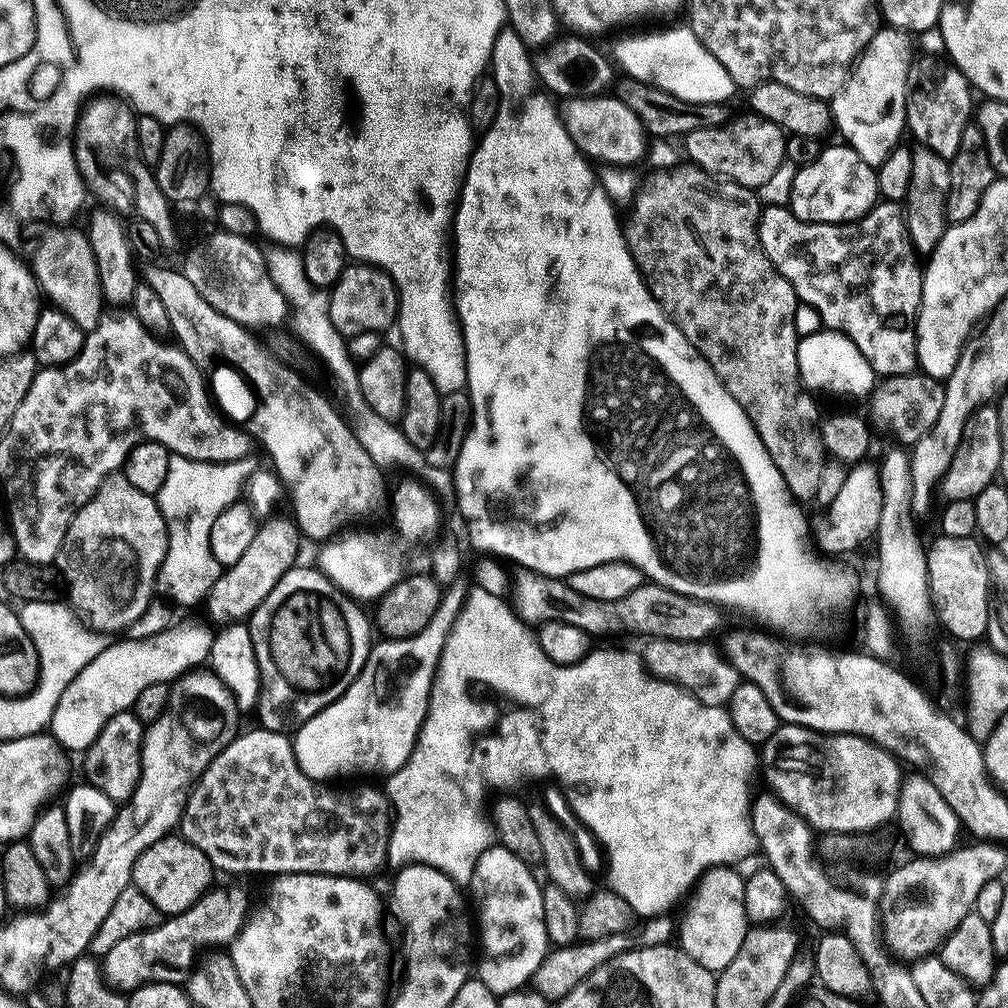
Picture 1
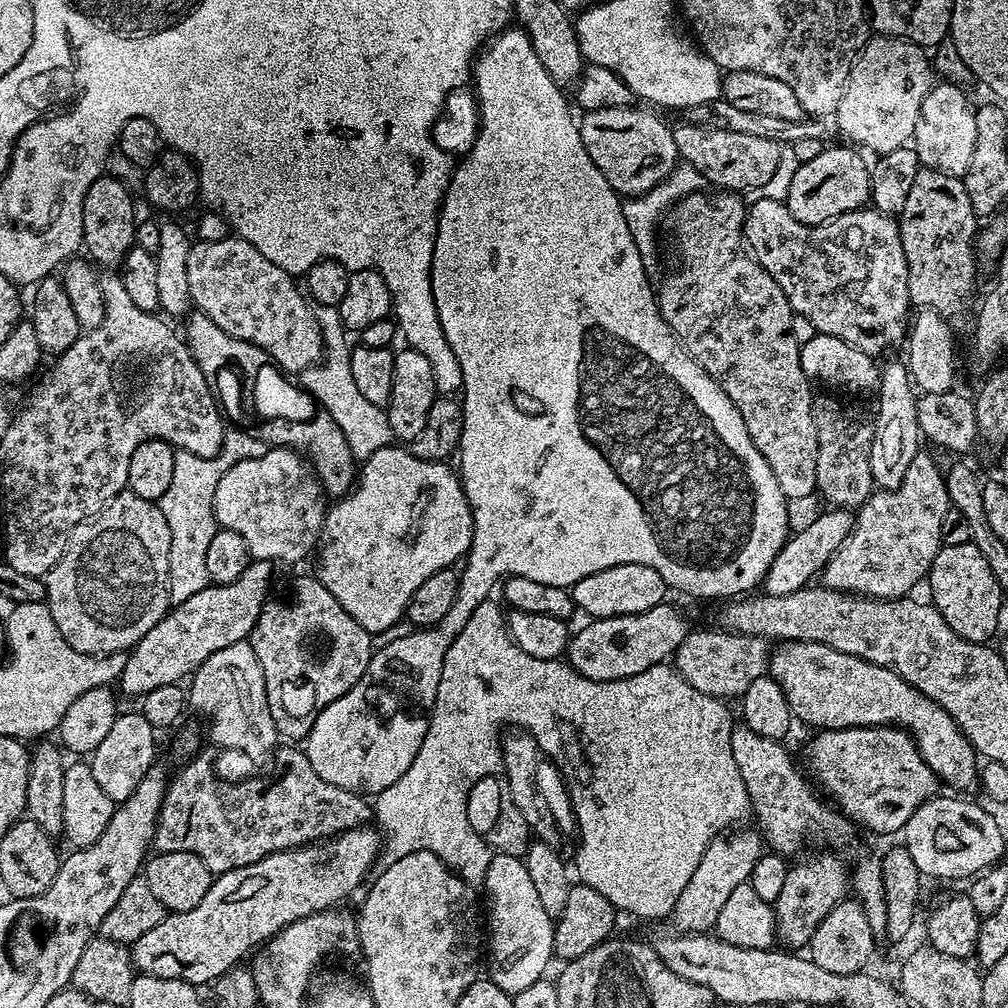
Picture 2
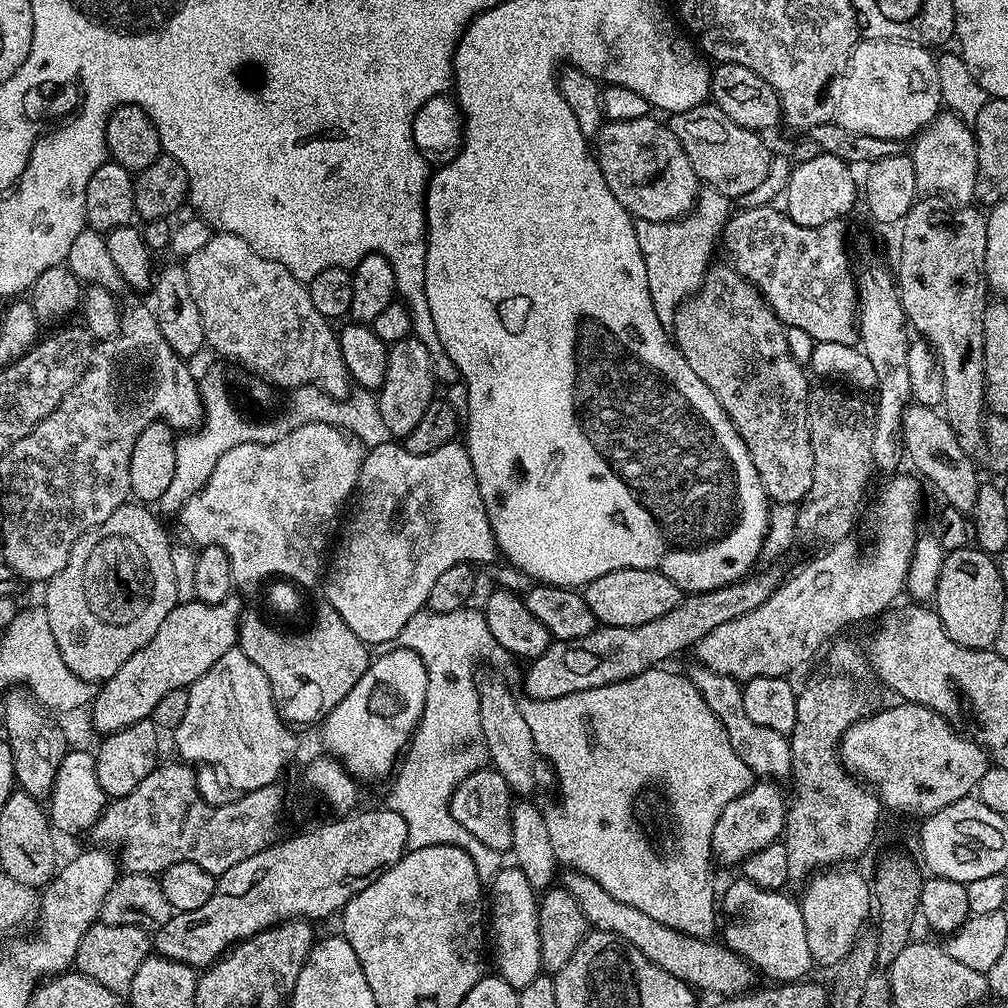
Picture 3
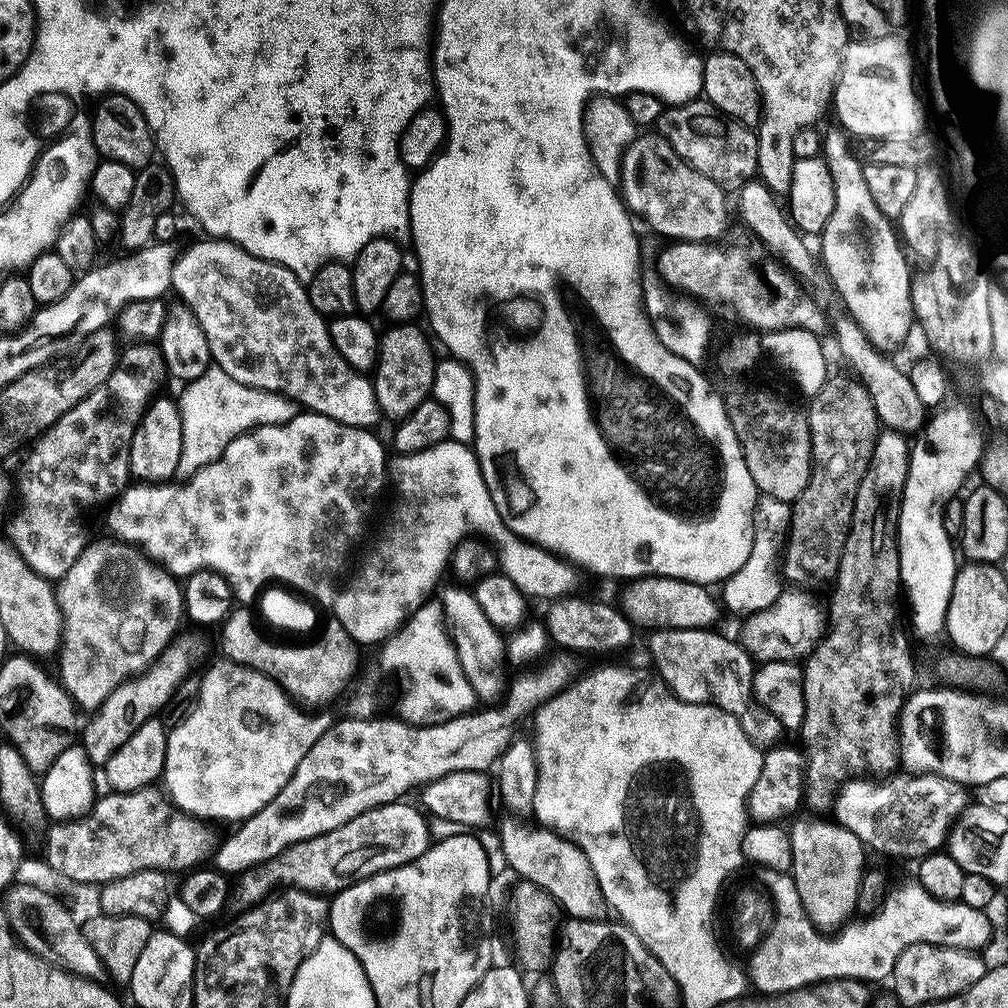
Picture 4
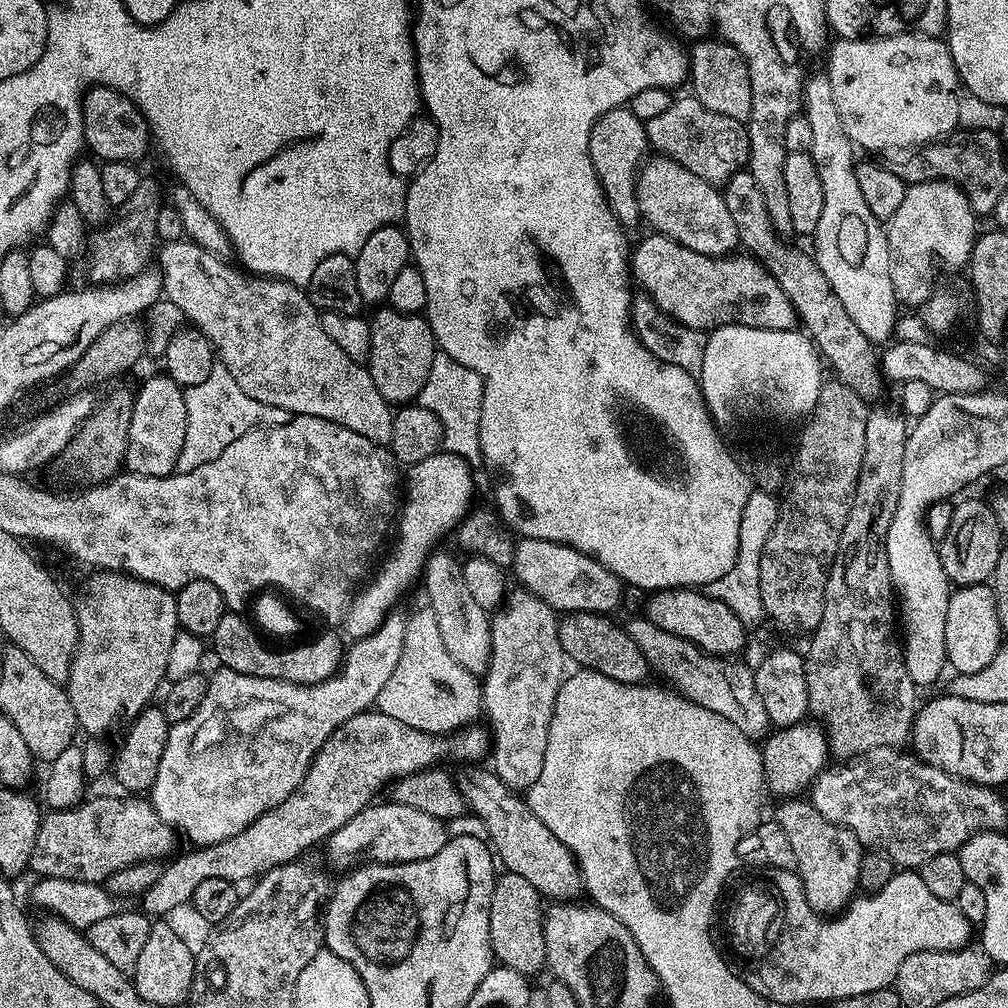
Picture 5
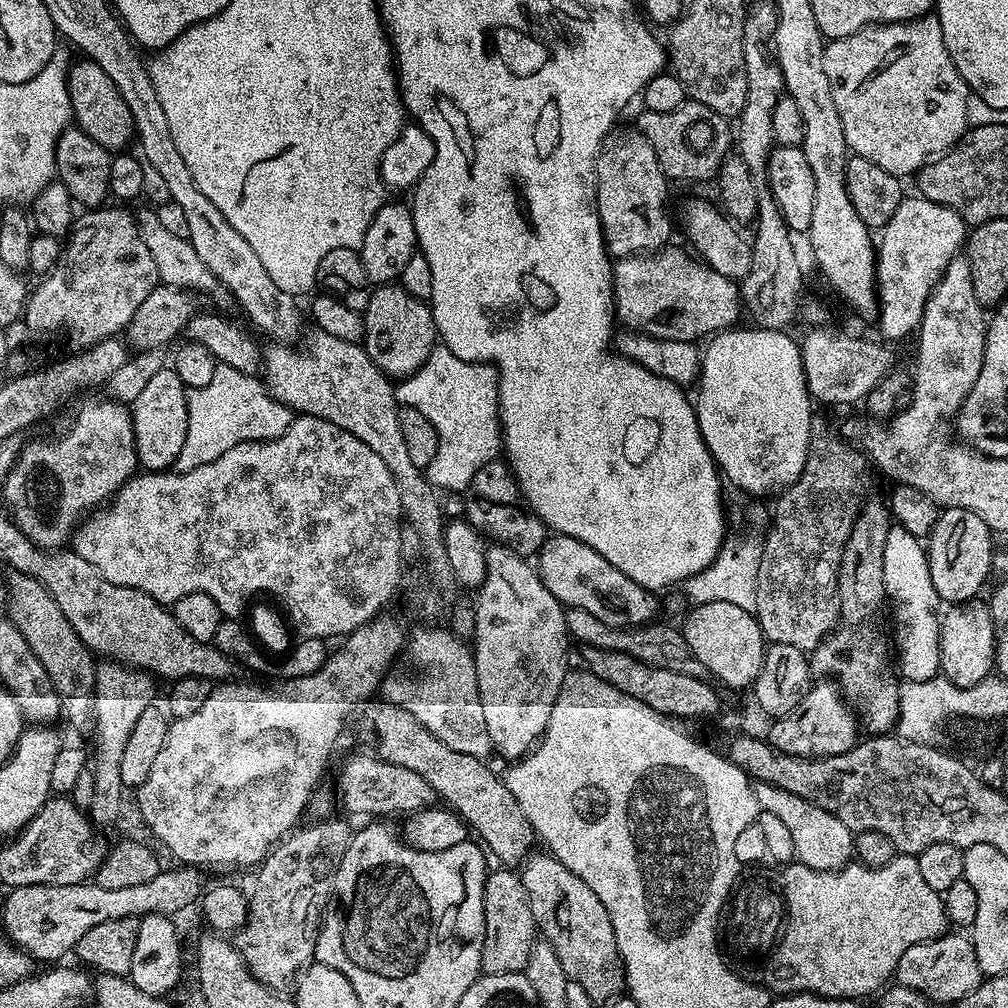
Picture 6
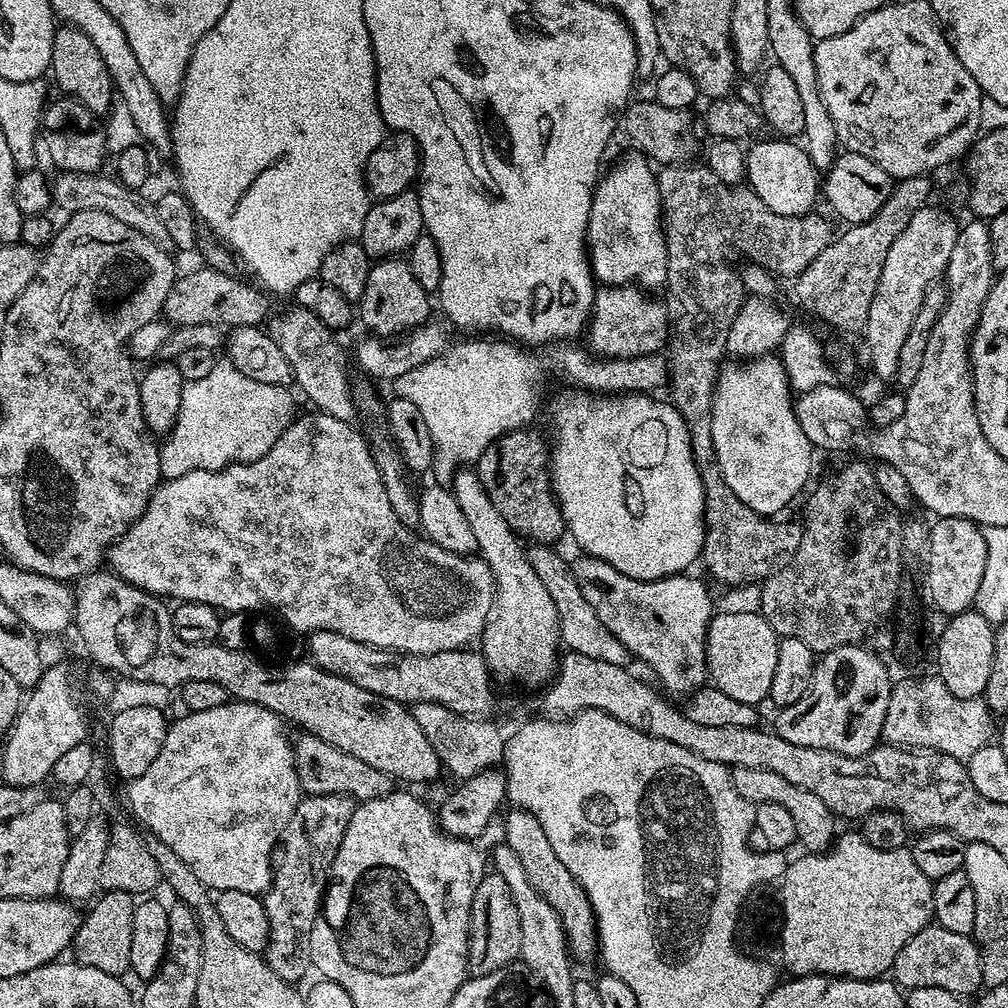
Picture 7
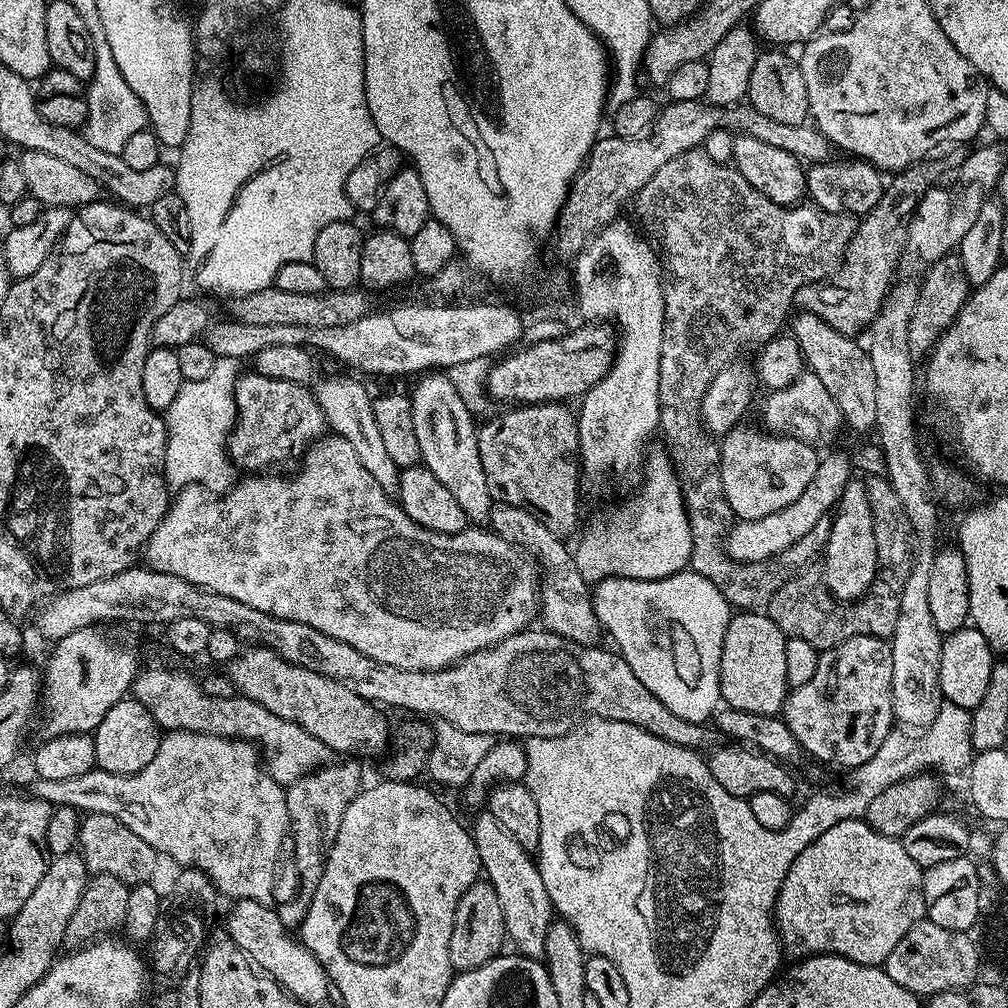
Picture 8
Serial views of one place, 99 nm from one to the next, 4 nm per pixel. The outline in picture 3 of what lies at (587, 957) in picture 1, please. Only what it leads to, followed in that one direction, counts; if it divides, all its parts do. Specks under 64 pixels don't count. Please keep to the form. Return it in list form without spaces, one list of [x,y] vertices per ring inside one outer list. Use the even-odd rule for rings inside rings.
[[[756,782],[734,802],[722,810],[712,827],[712,851],[717,857],[725,856],[730,863],[739,865],[747,856],[777,843],[783,837],[786,815],[786,796],[772,782]]]

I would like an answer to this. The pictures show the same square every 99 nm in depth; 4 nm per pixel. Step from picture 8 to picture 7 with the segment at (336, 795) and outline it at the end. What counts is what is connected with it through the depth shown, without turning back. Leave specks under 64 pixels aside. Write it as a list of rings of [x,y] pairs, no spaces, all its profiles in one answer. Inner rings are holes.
[[[305,795],[294,810],[290,822],[286,822],[274,849],[272,884],[262,896],[266,918],[272,928],[268,932],[268,947],[262,955],[268,961],[270,970],[274,970],[274,974],[278,974],[278,978],[282,978],[287,984],[295,985],[296,980],[313,971],[310,958],[310,930],[320,915],[324,894],[332,874],[332,863],[338,854],[338,846],[342,846],[342,834],[346,834],[353,807],[354,801],[351,796]]]

